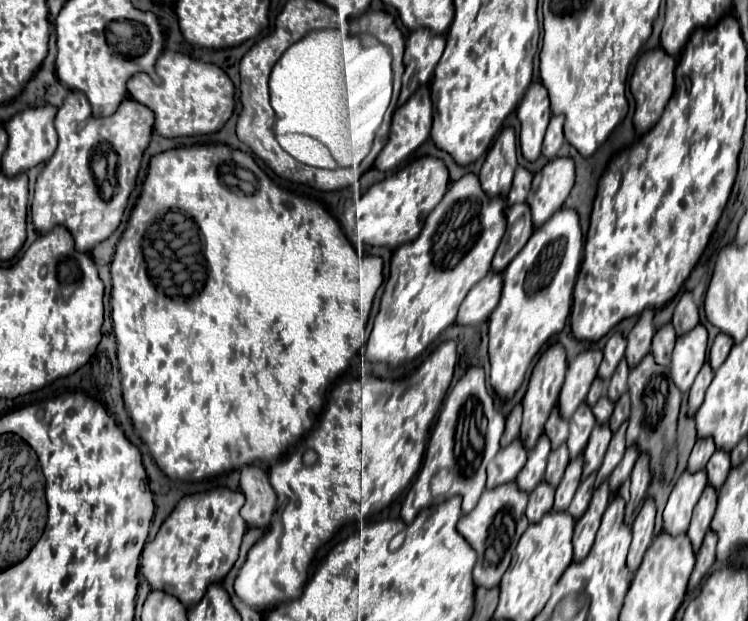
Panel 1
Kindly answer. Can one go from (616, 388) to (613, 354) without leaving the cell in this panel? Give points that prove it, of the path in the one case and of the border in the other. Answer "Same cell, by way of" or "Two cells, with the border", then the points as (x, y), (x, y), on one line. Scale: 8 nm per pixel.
Two cells, with the border (606, 383), (608, 381), (611, 381), (611, 378), (613, 377), (613, 374), (615, 373), (617, 366), (621, 363), (621, 360), (624, 359)

